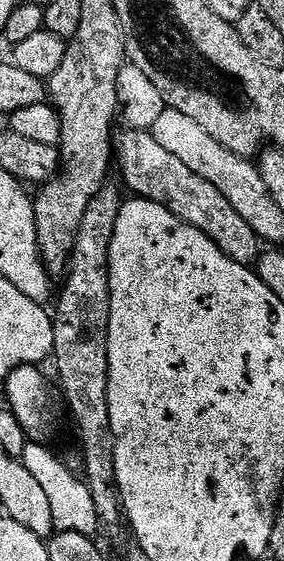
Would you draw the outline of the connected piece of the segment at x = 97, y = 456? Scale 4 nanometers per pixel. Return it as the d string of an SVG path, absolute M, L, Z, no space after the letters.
M103 185L100 193L94 197L88 204L88 212L84 212L84 220L80 220L80 232L76 232L76 240L74 241L74 251L70 257L70 266L67 268L62 291L57 291L56 302L58 298L58 307L53 307L52 317L54 320L54 353L52 362L58 365L58 382L62 385L62 394L66 397L66 402L70 405L70 414L74 417L74 422L78 425L78 438L82 441L82 460L86 464L86 474L84 473L84 481L87 488L92 492L92 504L96 504L96 516L98 517L98 525L103 531L107 530L114 538L127 537L128 526L124 521L124 511L122 509L122 497L118 491L118 481L116 480L116 436L112 436L112 420L108 416L108 324L110 323L110 249L112 248L112 236L116 232L116 220L122 211L122 203L124 194L121 189Z

